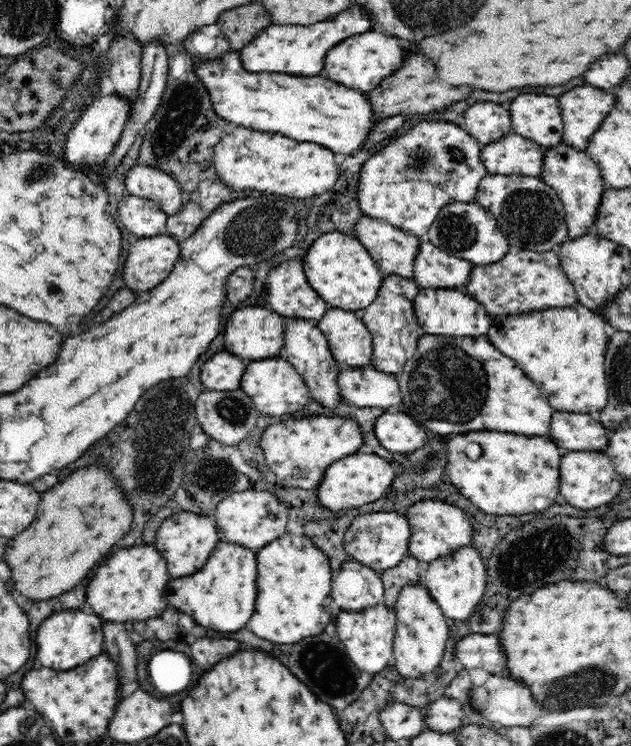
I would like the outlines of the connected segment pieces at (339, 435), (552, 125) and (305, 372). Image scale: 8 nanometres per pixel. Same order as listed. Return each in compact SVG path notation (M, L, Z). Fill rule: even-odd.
M313 415L302 420L286 420L263 430L262 451L272 473L283 486L312 490L318 488L332 463L353 455L364 445L364 431L350 418Z
M522 94L510 98L510 118L514 133L543 147L556 146L563 140L563 120L558 98L542 94Z
M281 317L284 329L284 346L280 356L291 362L309 388L311 398L316 399L326 410L338 408L344 402L339 395L337 376L341 365L333 357L327 338L315 321L301 318Z

